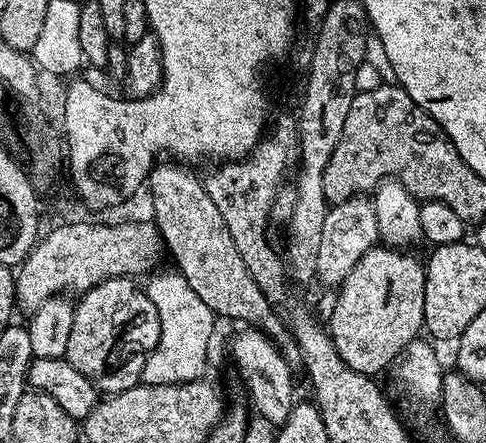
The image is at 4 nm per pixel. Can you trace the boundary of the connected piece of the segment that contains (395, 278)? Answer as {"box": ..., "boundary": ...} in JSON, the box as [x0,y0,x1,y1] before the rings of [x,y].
{"box":[327,244,425,376],"boundary":[[[384,244],[372,246],[351,268],[351,276],[343,280],[336,291],[335,312],[327,319],[327,329],[335,344],[335,352],[343,356],[343,364],[347,368],[355,368],[355,372],[363,372],[377,376],[380,370],[385,370],[400,359],[402,352],[410,342],[418,341],[425,321],[423,320],[423,292],[425,291],[425,268],[422,259],[417,259],[413,252],[394,248]]]}

